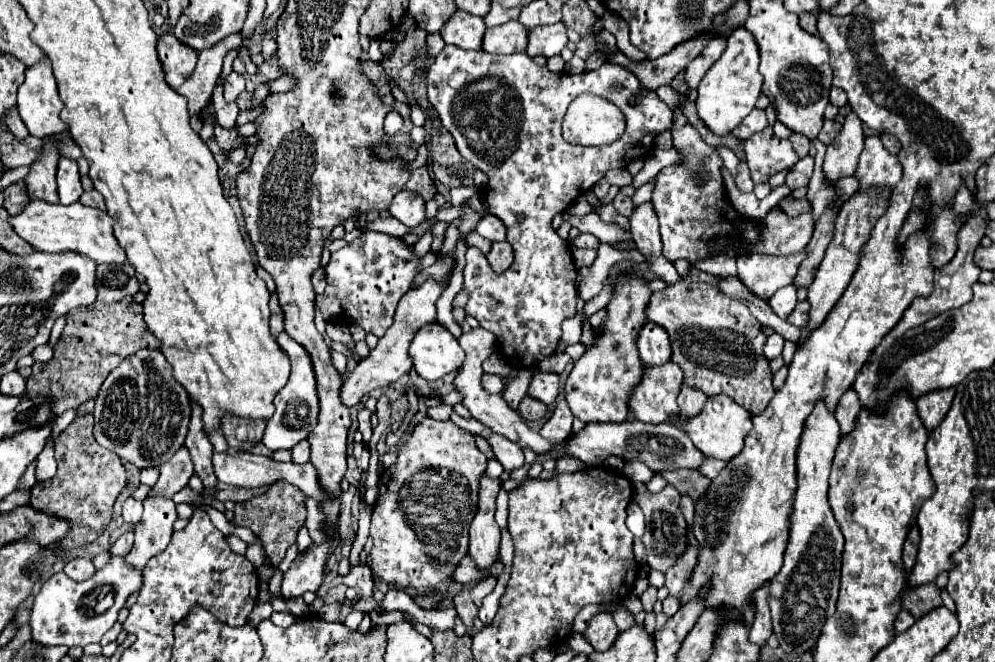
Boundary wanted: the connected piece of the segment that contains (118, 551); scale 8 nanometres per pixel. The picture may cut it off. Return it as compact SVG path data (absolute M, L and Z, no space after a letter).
M126 531L126 533L124 533L122 537L118 537L118 541L110 547L110 553L124 557L126 553L130 553L130 549L132 549L132 531Z

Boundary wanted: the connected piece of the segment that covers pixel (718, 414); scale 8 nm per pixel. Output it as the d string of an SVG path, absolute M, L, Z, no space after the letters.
M710 397L702 409L702 413L686 423L680 423L684 427L686 435L692 439L692 443L706 455L722 461L730 461L736 453L742 451L744 447L744 437L752 429L752 415L742 409L736 401L730 401L730 397Z

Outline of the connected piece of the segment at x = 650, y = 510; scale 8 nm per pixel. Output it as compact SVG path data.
M634 483L632 485L632 501L640 505L644 519L646 519L646 533L642 537L642 543L648 553L646 563L650 565L650 569L666 573L666 569L672 567L678 557L682 557L682 553L686 551L686 545L688 545L686 543L688 525L686 525L684 515L678 507L680 493L672 485L666 485L660 493L650 493L644 483Z

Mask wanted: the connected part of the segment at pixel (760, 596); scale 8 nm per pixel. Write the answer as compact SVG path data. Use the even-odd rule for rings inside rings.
M766 583L764 587L760 587L754 593L754 603L756 603L756 617L750 629L750 641L764 645L766 639L772 635L772 621L770 621L770 609L766 605L766 597L768 597L768 587L770 583Z

